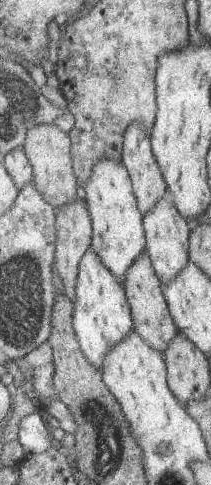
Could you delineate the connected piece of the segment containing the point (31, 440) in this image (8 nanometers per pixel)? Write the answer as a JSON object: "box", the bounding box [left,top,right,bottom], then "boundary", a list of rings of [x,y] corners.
{"box":[18,409,53,455],"boundary":[[[37,409],[22,419],[18,436],[25,455],[45,454],[53,448],[51,431],[47,428],[46,422],[43,422],[43,416]]]}

